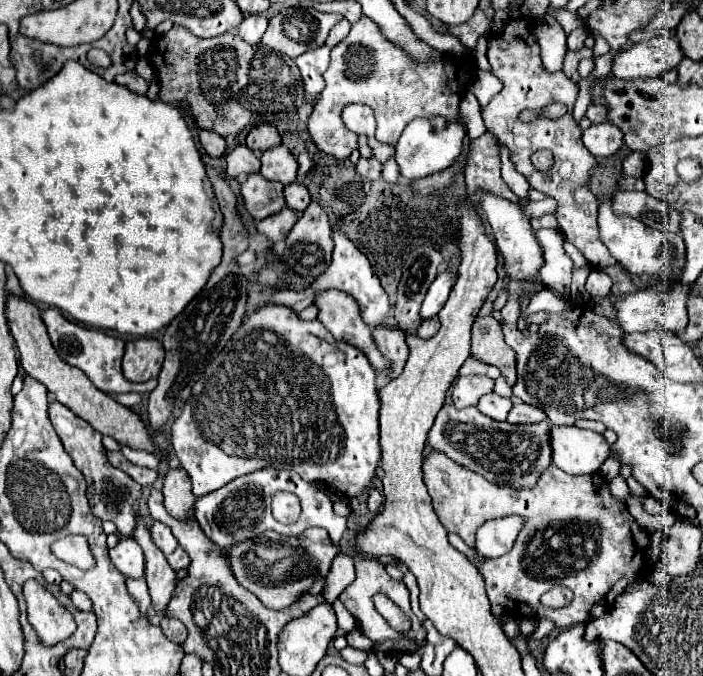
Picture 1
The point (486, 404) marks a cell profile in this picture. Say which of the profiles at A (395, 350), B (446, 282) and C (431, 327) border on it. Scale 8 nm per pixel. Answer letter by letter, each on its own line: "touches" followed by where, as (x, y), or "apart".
A: apart
B: apart
C: apart

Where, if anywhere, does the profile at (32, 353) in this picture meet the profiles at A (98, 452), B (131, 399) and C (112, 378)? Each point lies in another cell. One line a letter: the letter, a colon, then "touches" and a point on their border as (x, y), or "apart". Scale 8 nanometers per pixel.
A: touches (77, 415)
B: touches (119, 402)
C: touches (66, 361)

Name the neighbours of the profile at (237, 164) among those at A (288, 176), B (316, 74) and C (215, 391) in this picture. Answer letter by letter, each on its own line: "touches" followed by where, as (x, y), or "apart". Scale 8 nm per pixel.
A: touches (260, 162)
B: apart
C: apart

